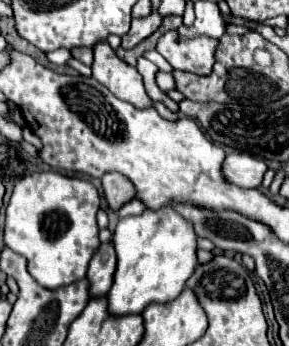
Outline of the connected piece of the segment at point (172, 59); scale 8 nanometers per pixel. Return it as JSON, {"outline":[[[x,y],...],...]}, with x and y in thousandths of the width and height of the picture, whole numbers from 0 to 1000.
{"outline":[[[592,84],[554,107],[540,142],[599,188],[599,199],[675,217],[723,217],[744,188],[751,130],[758,113],[716,101],[640,113],[606,84]]]}

